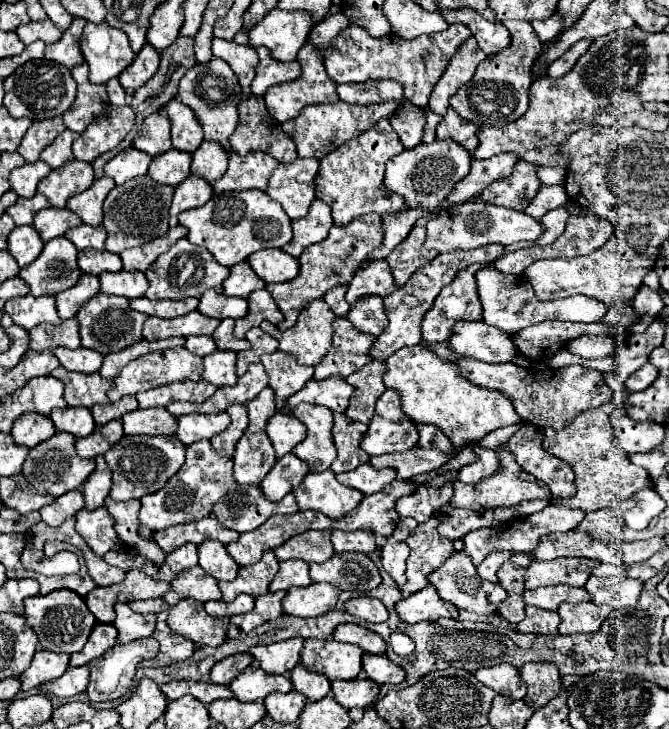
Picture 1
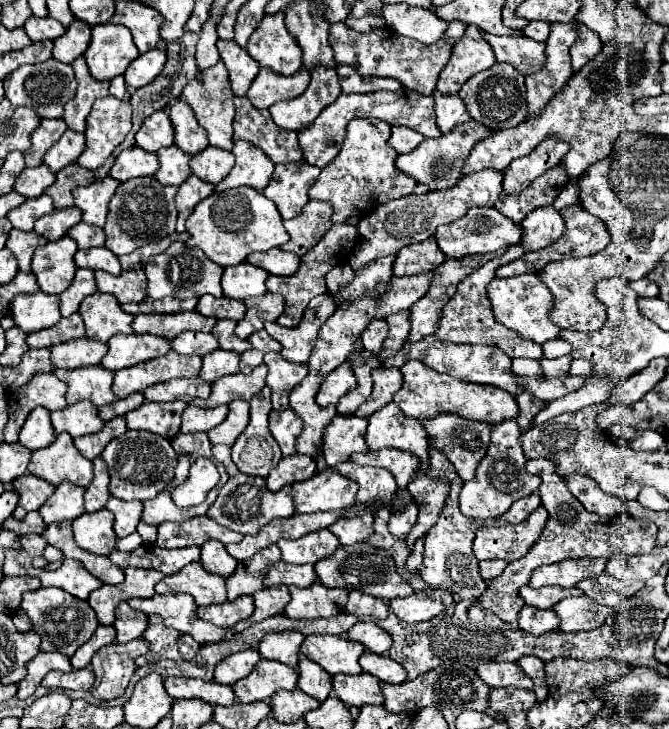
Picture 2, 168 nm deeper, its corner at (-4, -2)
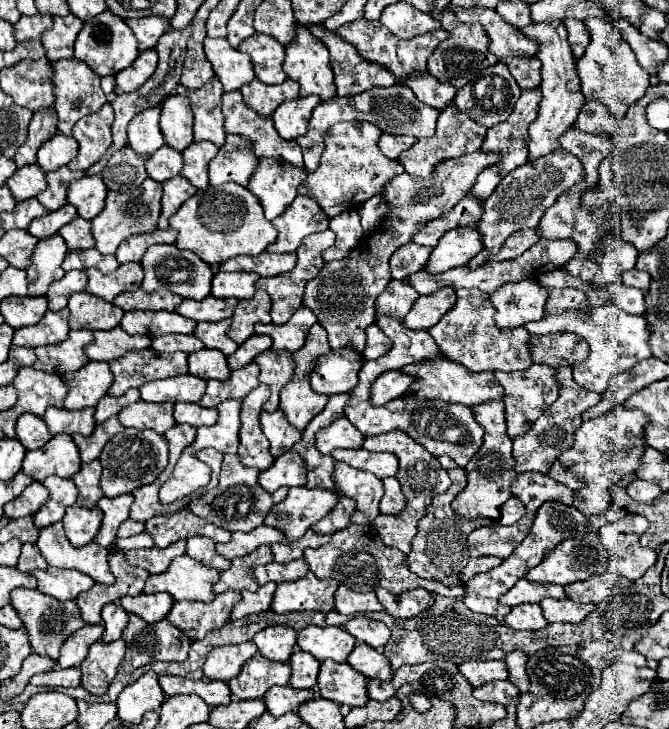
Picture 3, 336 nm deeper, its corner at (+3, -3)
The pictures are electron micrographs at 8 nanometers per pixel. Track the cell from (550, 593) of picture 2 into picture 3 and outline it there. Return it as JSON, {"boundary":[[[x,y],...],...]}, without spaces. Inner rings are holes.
{"boundary":[[[519,579],[519,583],[515,583],[515,587],[501,595],[499,603],[507,605],[507,607],[515,607],[521,603],[539,603],[545,597],[553,597],[553,599],[565,599],[565,591],[561,585],[549,585],[549,583],[533,583],[527,579]]]}

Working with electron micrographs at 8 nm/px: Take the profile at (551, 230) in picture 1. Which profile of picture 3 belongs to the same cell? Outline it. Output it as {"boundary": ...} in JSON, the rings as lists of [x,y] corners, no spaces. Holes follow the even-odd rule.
{"boundary":[[[459,289],[457,291],[457,303],[455,307],[441,317],[437,325],[429,329],[429,335],[437,343],[439,351],[465,365],[469,371],[523,371],[531,367],[527,343],[529,333],[525,329],[499,329],[495,325],[495,307],[489,301],[489,295],[477,291],[477,289]]]}

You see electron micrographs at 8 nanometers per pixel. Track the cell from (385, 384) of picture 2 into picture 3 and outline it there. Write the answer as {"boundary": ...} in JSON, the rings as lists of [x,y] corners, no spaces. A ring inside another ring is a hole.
{"boundary":[[[385,371],[377,377],[371,391],[371,403],[373,405],[385,405],[391,399],[403,397],[409,393],[409,387],[415,379],[411,375],[405,375],[401,371]]]}

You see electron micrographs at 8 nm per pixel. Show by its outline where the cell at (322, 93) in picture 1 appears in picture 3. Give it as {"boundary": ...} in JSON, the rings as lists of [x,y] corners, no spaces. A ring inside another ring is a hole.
{"boundary":[[[313,95],[313,97],[303,97],[303,99],[289,101],[289,103],[281,103],[281,107],[277,107],[277,111],[271,117],[277,133],[287,141],[305,135],[311,113],[319,105],[319,101],[321,99]]]}

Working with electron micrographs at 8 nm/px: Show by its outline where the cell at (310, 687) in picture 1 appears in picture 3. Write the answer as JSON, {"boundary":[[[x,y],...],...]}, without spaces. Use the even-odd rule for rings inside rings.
{"boundary":[[[295,649],[295,653],[289,657],[289,663],[291,663],[291,687],[295,689],[313,689],[317,685],[317,671],[319,671],[319,661],[301,651],[301,649]]]}

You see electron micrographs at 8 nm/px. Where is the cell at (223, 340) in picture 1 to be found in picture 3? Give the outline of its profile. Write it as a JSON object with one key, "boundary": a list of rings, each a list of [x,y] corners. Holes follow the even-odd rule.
{"boundary":[[[223,319],[217,323],[197,323],[193,335],[201,339],[207,349],[219,349],[229,357],[237,349],[237,345],[227,337],[229,325],[231,325],[231,319]]]}

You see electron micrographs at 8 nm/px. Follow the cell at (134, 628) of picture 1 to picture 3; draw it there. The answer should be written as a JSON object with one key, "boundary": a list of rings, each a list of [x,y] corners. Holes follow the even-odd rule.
{"boundary":[[[109,603],[103,607],[101,617],[103,617],[103,627],[105,627],[105,633],[101,639],[103,641],[119,639],[121,631],[125,629],[125,623],[127,623],[127,611],[119,603]]]}

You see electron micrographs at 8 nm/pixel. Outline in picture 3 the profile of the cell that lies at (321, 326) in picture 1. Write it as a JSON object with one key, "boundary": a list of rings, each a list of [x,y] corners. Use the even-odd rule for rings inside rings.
{"boundary":[[[299,307],[295,311],[295,315],[283,323],[283,325],[275,325],[275,323],[257,323],[255,325],[255,333],[261,335],[269,335],[273,339],[273,349],[281,351],[287,349],[291,353],[299,351],[305,343],[307,331],[309,327],[315,323],[315,315],[313,311],[309,311],[307,307]]]}

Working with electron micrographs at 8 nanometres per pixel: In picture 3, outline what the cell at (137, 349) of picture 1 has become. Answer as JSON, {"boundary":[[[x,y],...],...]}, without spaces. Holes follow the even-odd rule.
{"boundary":[[[121,327],[107,331],[93,331],[93,343],[85,347],[85,353],[91,361],[115,361],[125,353],[141,351],[151,345],[147,335],[129,335]]]}

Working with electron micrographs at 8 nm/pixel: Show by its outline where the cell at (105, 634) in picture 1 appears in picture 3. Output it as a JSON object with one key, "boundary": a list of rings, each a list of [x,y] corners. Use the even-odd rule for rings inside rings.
{"boundary":[[[85,625],[81,631],[69,635],[69,639],[65,639],[61,645],[59,665],[63,669],[79,667],[81,661],[87,657],[89,645],[101,639],[101,635],[103,635],[103,625]]]}

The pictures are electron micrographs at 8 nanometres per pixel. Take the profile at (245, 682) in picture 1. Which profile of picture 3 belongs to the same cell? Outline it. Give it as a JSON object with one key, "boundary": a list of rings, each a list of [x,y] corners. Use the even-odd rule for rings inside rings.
{"boundary":[[[257,653],[245,663],[241,673],[233,677],[227,685],[231,689],[233,699],[259,699],[273,685],[287,685],[289,675],[291,675],[289,663],[271,661]]]}

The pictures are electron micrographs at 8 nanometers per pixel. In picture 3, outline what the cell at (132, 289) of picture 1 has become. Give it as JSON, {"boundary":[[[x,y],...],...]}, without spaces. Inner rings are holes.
{"boundary":[[[133,261],[133,263],[125,263],[121,265],[117,271],[105,275],[99,269],[87,269],[87,291],[93,295],[99,295],[107,301],[113,301],[115,295],[119,295],[121,291],[135,291],[141,285],[143,279],[143,269],[141,263]]]}

